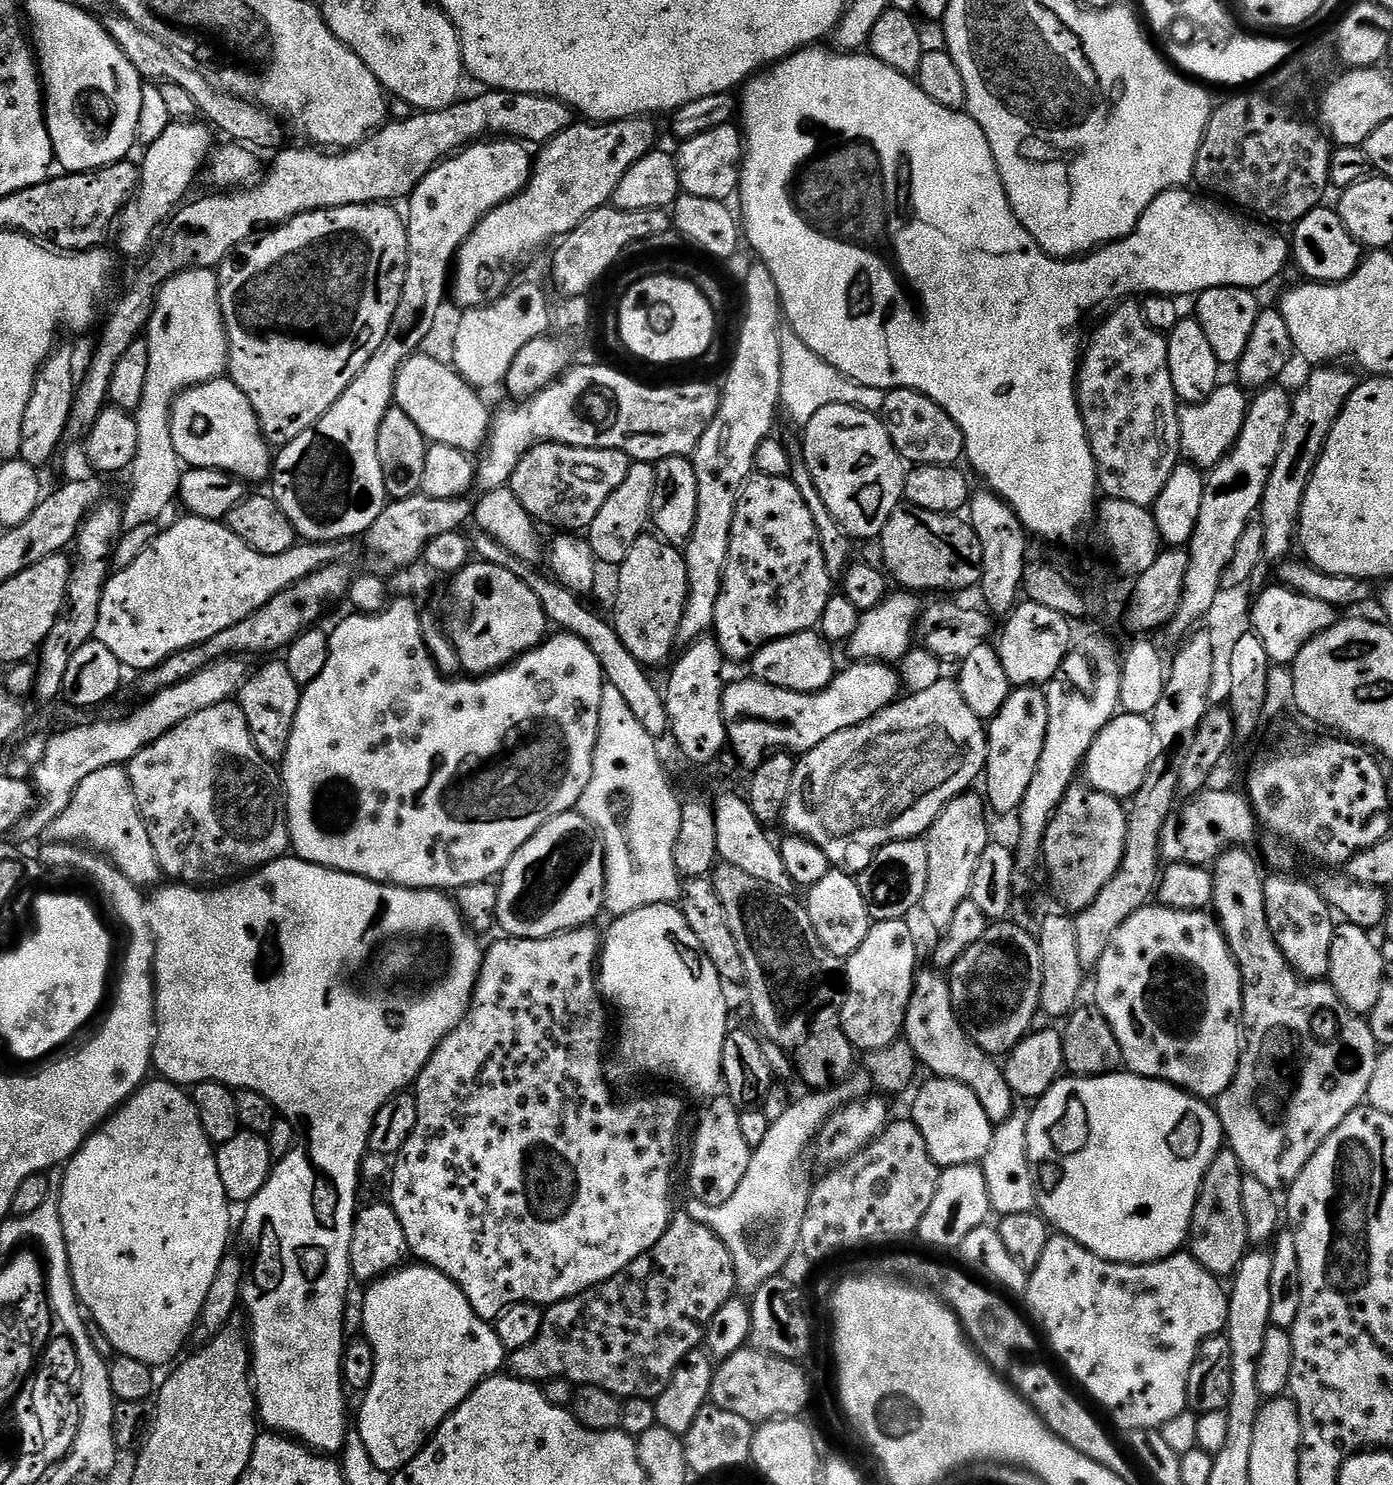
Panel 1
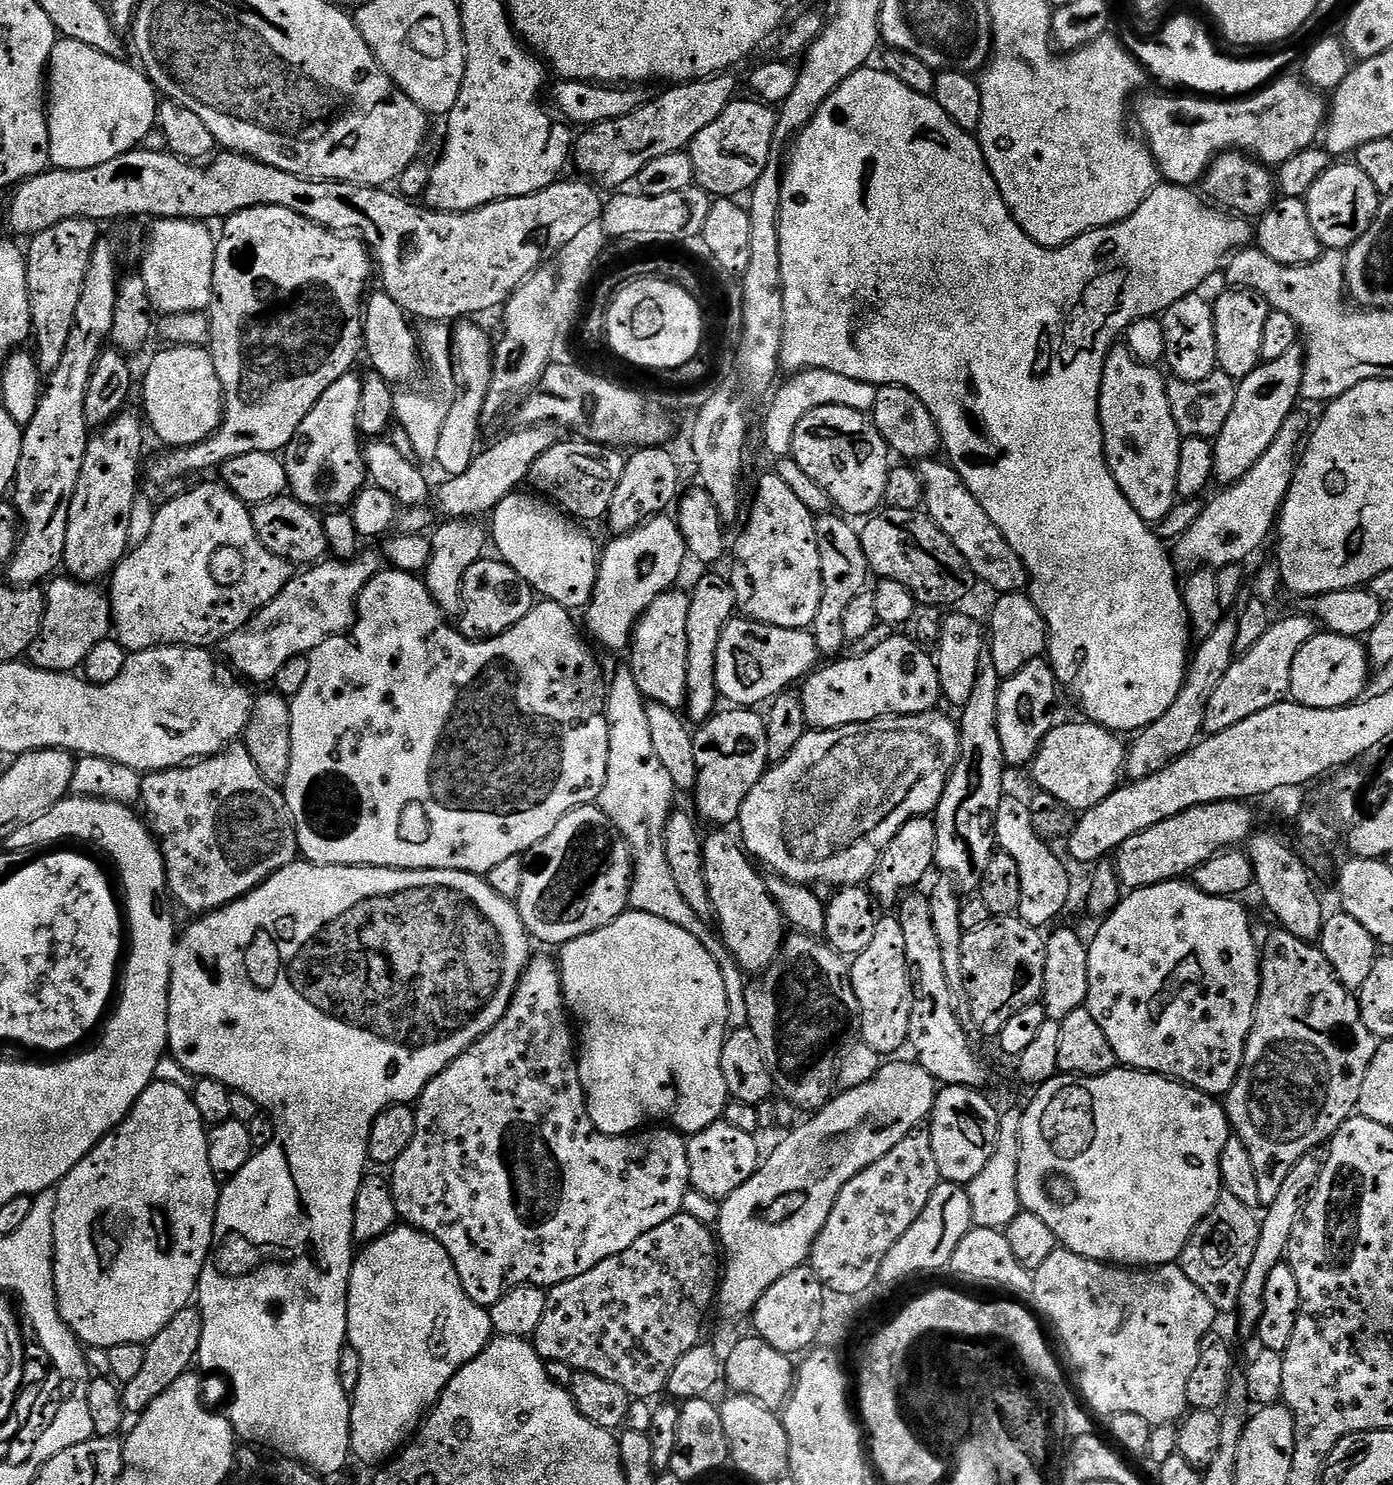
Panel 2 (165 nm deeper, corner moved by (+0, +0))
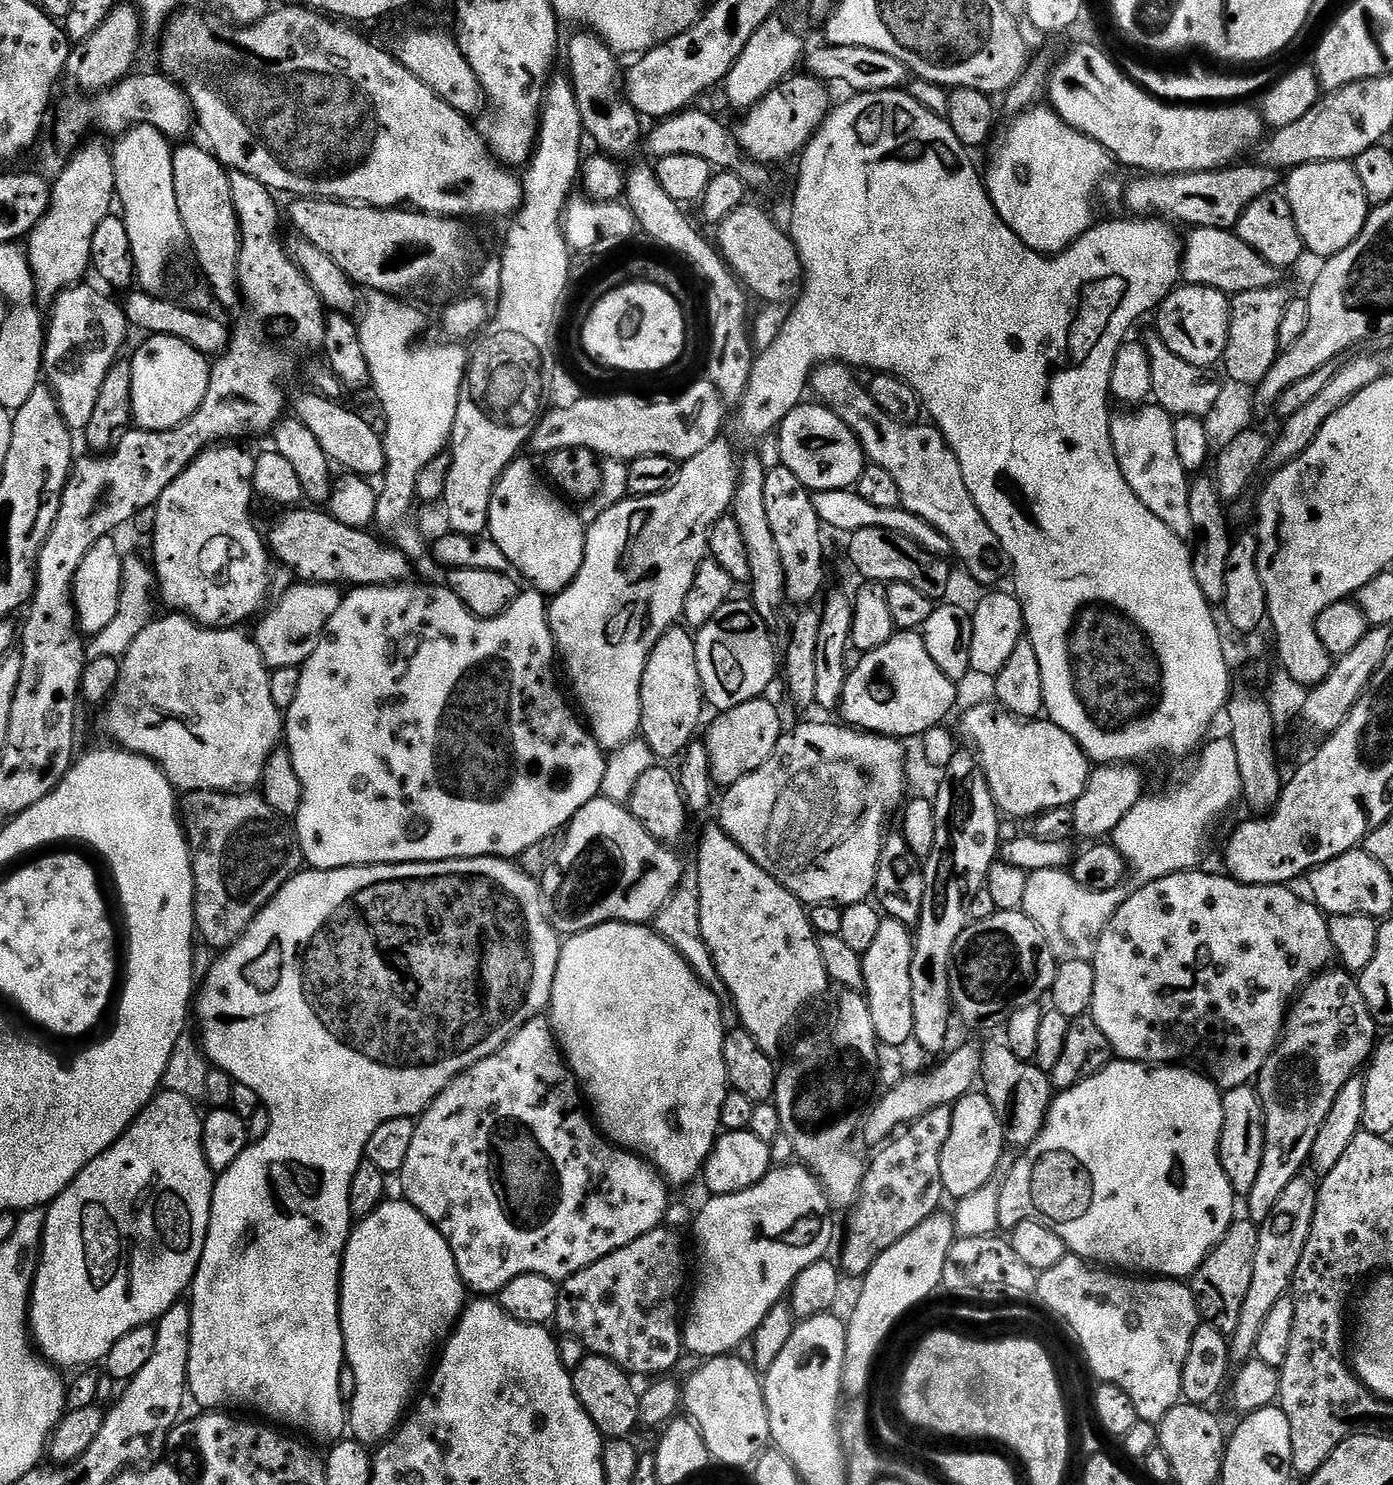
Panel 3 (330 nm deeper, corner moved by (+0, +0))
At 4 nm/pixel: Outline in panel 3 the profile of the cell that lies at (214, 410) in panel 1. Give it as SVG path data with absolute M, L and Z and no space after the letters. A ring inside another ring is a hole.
M149 335L145 340L145 344L130 356L134 370L132 418L137 428L145 428L151 432L170 430L189 420L198 410L198 406L202 406L206 398L206 390L210 386L210 374L212 373L210 360L194 346L176 337Z

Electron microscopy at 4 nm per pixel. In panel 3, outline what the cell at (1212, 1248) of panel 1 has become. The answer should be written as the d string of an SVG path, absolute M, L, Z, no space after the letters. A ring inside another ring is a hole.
M1247 1218L1233 1219L1222 1242L1218 1246L1214 1246L1214 1250L1204 1259L1200 1269L1190 1278L1190 1287L1194 1294L1194 1302L1200 1311L1201 1321L1214 1326L1219 1332L1231 1334L1238 1326L1238 1317L1242 1315L1242 1302L1246 1302L1246 1293L1250 1290L1250 1277L1254 1274L1254 1253L1258 1250L1259 1233L1259 1227L1251 1220Z

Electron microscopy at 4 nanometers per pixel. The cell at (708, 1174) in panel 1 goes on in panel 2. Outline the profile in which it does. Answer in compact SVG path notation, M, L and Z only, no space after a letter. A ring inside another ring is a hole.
M540 954L533 955L529 960L504 1017L486 1035L471 1044L461 1056L454 1058L454 1062L450 1062L450 1066L446 1066L442 1074L435 1076L424 1087L414 1107L416 1110L414 1138L390 1168L390 1183L397 1217L405 1225L426 1233L444 1247L446 1254L450 1254L450 1262L454 1262L454 1270L458 1270L458 1278L466 1294L475 1304L485 1306L498 1302L498 1298L502 1298L519 1284L541 1286L561 1284L570 1278L578 1278L578 1274L586 1274L586 1270L594 1270L598 1262L622 1253L642 1234L649 1233L655 1226L660 1226L662 1222L681 1213L684 1196L688 1191L686 1182L689 1170L692 1171L691 1187L695 1191L701 1192L706 1198L722 1202L730 1194L734 1194L738 1186L748 1181L762 1163L762 1151L760 1152L760 1144L756 1141L757 1137L746 1130L737 1130L736 1127L727 1124L723 1118L717 1120L715 1124L706 1126L706 1130L691 1133L689 1140L692 1141L688 1144L688 1150L684 1142L685 1137L672 1128L661 1128L662 1130L648 1128L631 1136L608 1136L597 1130L588 1113L588 1101L580 1081L578 1044L574 1039L573 1025L566 1015L564 991L560 985L560 966L553 957L551 960L550 957Z

